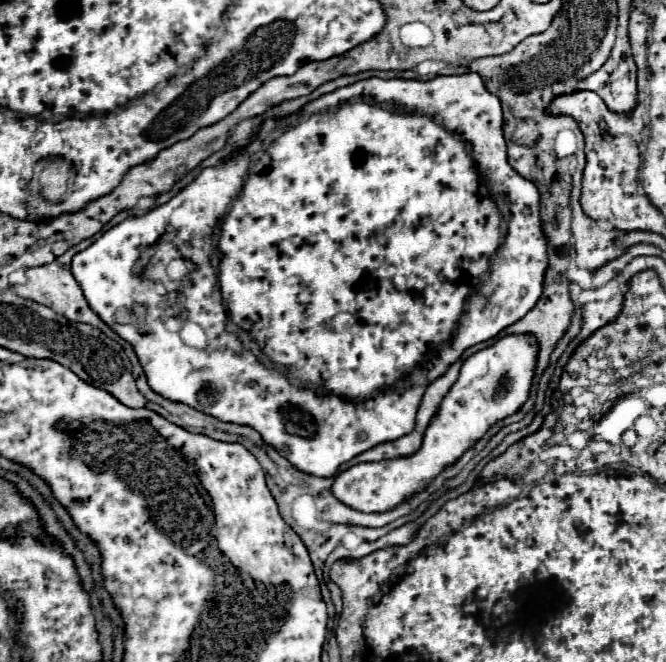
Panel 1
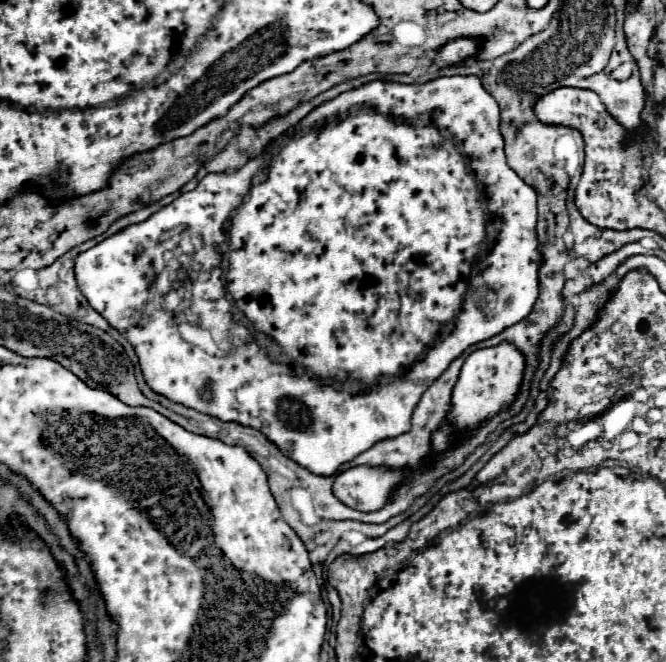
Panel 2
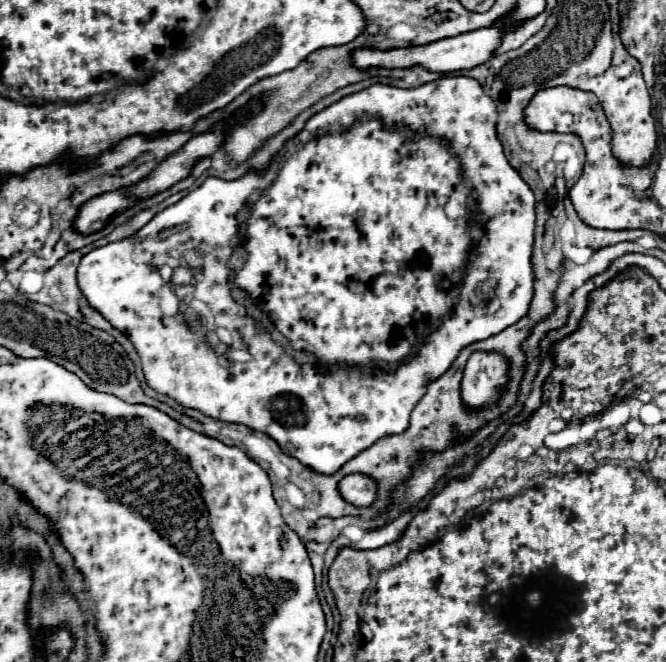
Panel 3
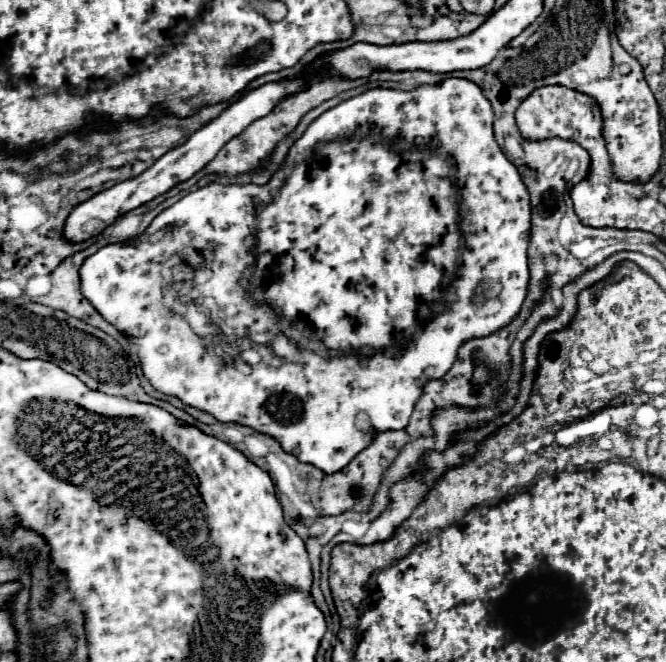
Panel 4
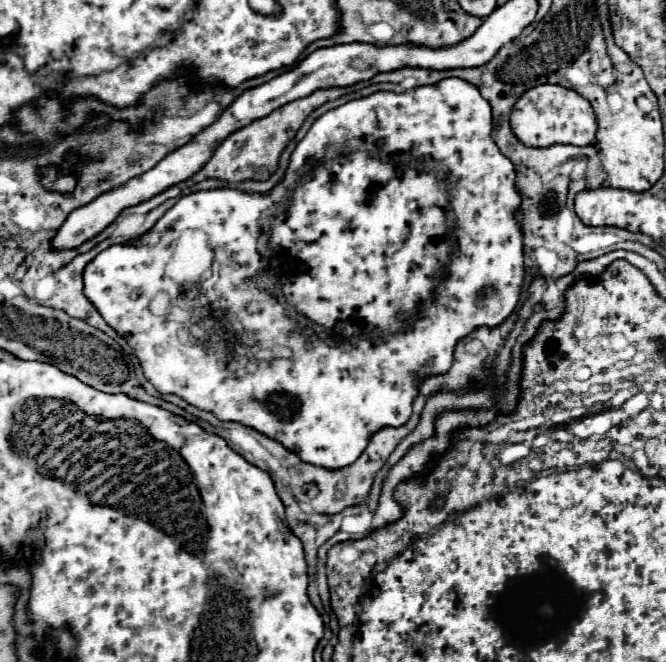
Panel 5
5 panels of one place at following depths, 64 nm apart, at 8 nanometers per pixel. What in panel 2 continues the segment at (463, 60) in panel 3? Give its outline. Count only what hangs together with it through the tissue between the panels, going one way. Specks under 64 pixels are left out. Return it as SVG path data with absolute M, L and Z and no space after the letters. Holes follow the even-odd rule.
M452 40L450 44L446 44L444 48L434 52L434 64L440 68L458 64L460 60L474 56L476 50L480 48L480 42L482 40Z

